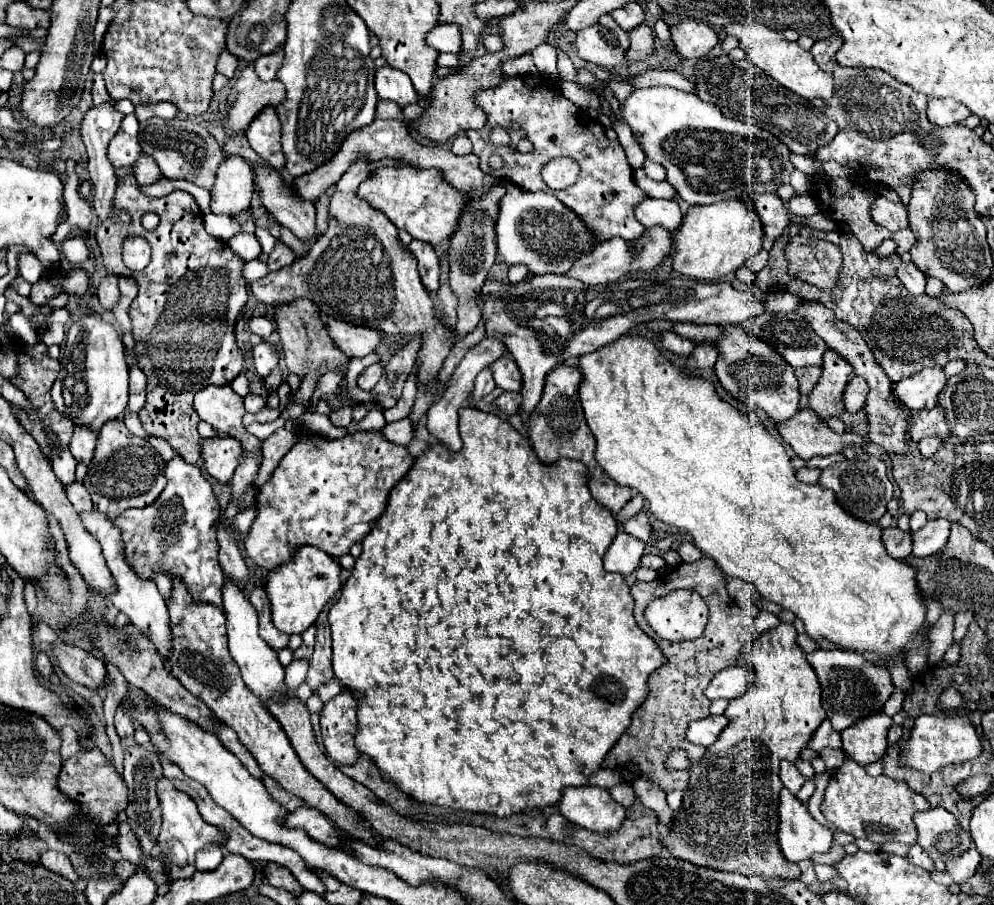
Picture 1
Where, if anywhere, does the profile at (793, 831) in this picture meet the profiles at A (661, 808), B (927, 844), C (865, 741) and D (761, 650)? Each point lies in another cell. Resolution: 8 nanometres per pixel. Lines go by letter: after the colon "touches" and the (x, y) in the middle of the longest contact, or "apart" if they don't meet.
A: apart
B: apart
C: apart
D: touches (778, 830)

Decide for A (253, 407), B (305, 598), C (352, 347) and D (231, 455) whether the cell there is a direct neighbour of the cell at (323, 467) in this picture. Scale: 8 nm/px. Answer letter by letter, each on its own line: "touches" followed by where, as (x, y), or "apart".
A: apart
B: touches (303, 545)
C: apart
D: apart

